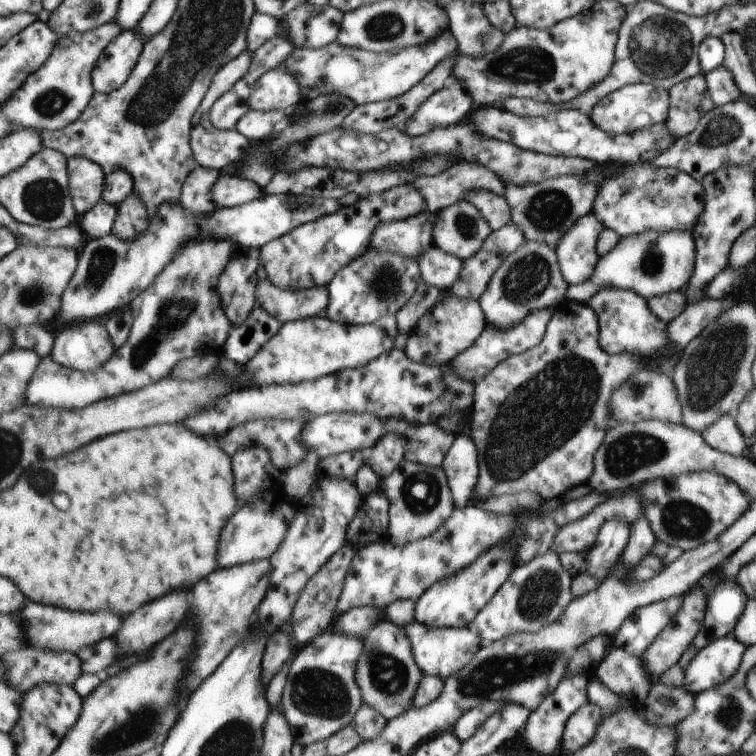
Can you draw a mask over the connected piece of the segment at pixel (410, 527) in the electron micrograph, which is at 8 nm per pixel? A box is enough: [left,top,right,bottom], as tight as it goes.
[381,460,455,546]

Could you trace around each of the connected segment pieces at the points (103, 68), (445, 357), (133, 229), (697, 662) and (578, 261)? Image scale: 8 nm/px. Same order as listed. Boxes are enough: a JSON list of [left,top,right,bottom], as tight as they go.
[[94,29,144,94],[404,295,487,366],[112,192,150,240],[683,632,747,694],[554,212,604,286]]

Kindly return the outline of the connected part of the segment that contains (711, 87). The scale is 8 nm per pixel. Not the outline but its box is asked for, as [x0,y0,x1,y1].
[705,64,742,107]

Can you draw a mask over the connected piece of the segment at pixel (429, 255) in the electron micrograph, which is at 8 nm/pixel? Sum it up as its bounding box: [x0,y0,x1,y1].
[419,246,463,293]

